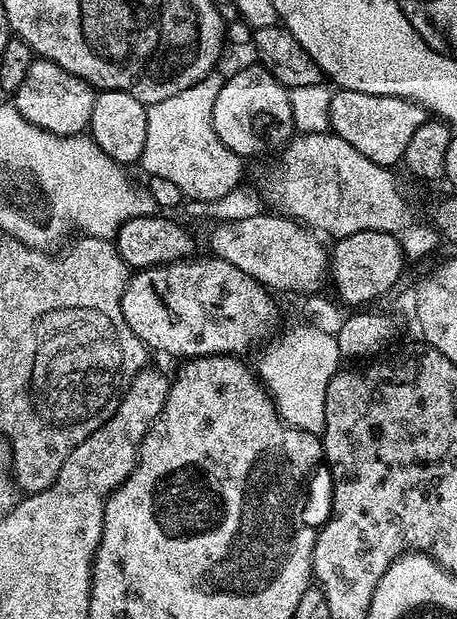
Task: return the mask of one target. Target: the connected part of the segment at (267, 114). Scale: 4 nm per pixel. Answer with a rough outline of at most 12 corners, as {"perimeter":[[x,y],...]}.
{"perimeter":[[258,62],[224,79],[213,130],[240,158],[297,132],[292,93]]}

